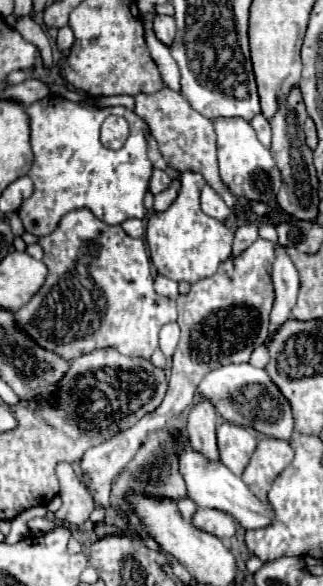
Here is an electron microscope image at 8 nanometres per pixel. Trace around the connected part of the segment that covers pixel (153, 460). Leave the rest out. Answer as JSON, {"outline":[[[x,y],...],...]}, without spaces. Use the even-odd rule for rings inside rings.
{"outline":[[[162,429],[156,431],[152,435],[148,435],[146,443],[140,447],[140,451],[136,453],[136,457],[126,465],[126,469],[114,479],[112,485],[112,505],[122,511],[124,515],[130,515],[130,509],[124,503],[124,493],[126,491],[140,491],[140,493],[150,493],[150,495],[158,495],[158,497],[186,497],[186,485],[184,479],[178,471],[178,459],[174,453],[174,433],[172,429]]]}

